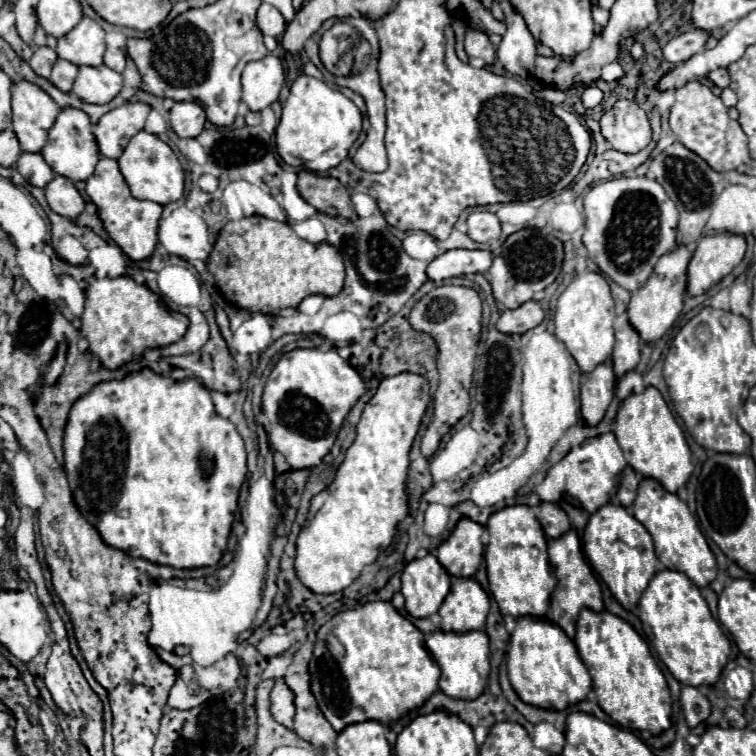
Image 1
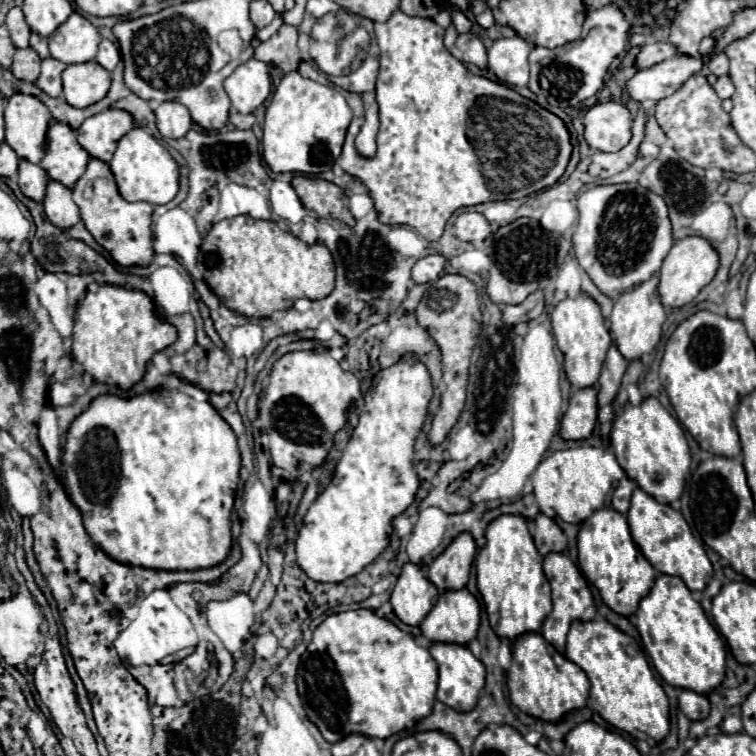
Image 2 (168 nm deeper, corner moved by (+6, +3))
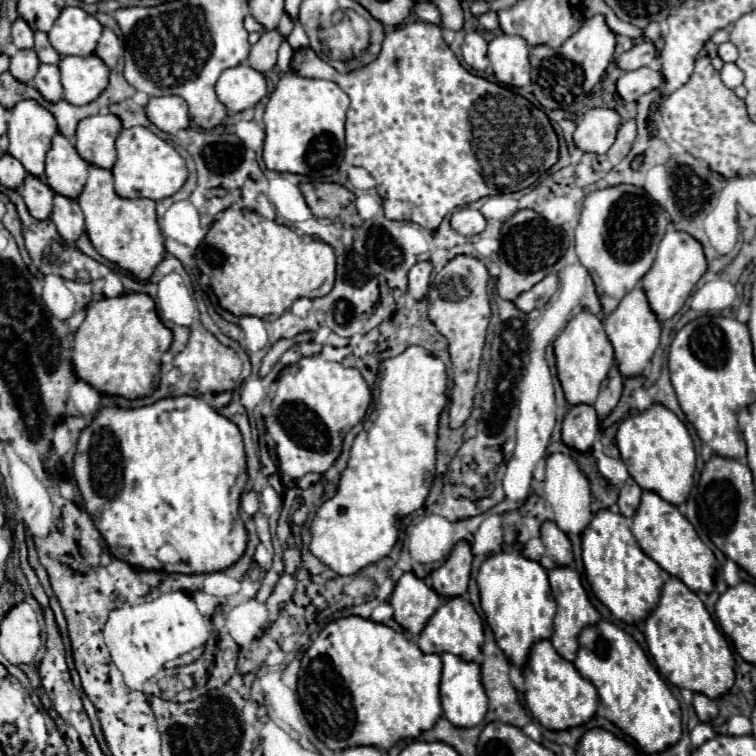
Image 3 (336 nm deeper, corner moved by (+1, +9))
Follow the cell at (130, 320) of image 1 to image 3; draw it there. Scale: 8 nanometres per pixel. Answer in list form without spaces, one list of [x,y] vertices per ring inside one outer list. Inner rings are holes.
[[[125,293],[117,297],[99,297],[89,303],[87,317],[75,333],[73,363],[75,363],[77,377],[93,385],[99,393],[107,393],[107,395],[121,395],[127,399],[151,395],[157,387],[155,377],[159,375],[159,367],[161,367],[159,357],[161,353],[169,349],[171,341],[173,341],[173,333],[161,323],[155,311],[155,301],[147,293]]]

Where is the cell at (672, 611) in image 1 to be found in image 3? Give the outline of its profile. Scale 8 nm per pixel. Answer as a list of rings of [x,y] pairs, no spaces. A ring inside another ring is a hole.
[[[669,577],[665,581],[657,607],[645,619],[645,639],[659,673],[679,689],[691,689],[717,699],[734,685],[735,661],[731,647],[703,601],[681,579]]]

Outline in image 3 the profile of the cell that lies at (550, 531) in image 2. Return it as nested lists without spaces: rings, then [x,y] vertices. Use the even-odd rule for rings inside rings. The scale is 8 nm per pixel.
[[[545,521],[541,525],[541,541],[545,545],[545,553],[541,555],[541,565],[545,569],[569,565],[573,561],[571,541],[553,521]]]

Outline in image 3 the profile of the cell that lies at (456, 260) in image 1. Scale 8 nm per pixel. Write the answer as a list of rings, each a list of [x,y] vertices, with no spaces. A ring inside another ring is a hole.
[[[421,261],[411,267],[409,271],[409,291],[413,293],[415,299],[423,299],[427,289],[429,289],[429,275],[433,271],[431,261]]]

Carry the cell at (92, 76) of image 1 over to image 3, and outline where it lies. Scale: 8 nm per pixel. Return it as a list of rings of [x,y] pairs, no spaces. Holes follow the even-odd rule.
[[[97,55],[63,57],[59,69],[65,101],[71,105],[87,105],[95,101],[109,85],[109,67]]]

